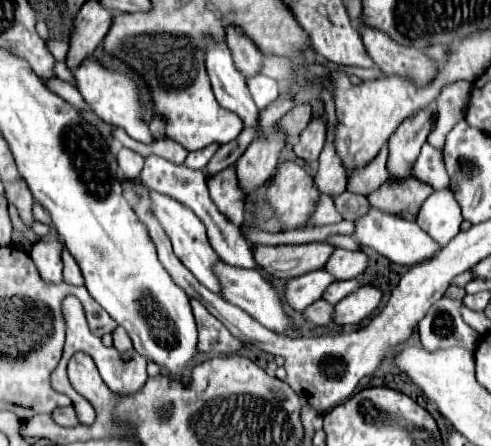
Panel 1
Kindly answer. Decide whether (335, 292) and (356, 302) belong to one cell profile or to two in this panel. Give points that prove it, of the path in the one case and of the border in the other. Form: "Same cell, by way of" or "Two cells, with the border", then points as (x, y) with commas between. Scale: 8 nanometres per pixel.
Two cells, with the border (335, 306), (347, 295), (357, 291), (362, 285)

